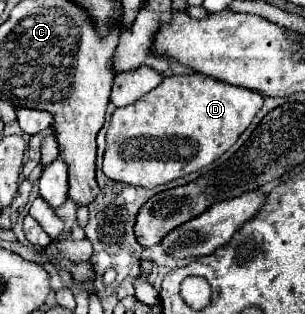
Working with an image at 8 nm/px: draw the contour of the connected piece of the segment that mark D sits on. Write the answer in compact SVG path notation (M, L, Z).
M193 73L193 75L171 75L161 81L155 89L139 97L135 103L117 107L111 115L111 123L107 129L107 149L103 159L105 177L121 183L129 183L135 187L157 187L169 183L187 173L199 171L219 159L249 127L253 117L263 105L263 97L257 91L237 87L225 81L217 81L209 75Z

